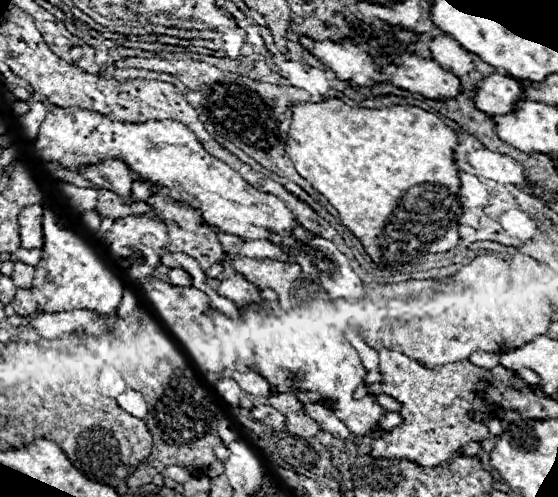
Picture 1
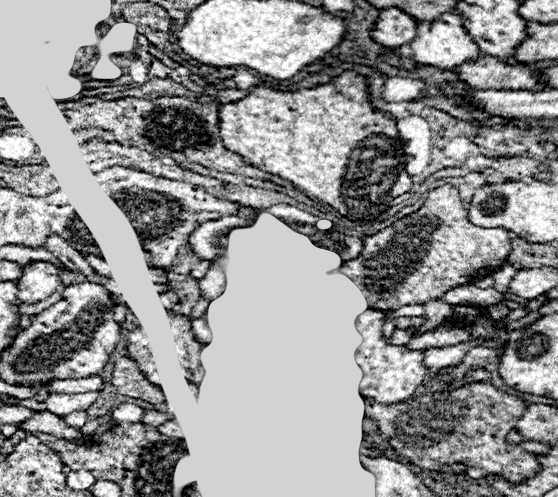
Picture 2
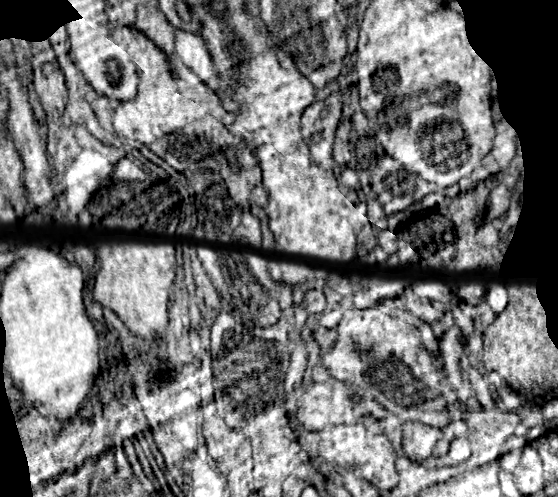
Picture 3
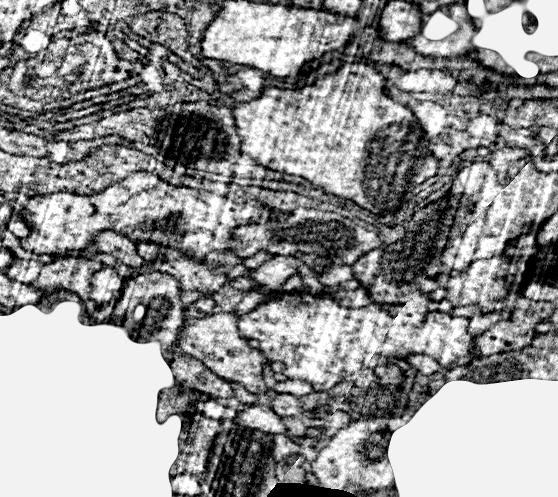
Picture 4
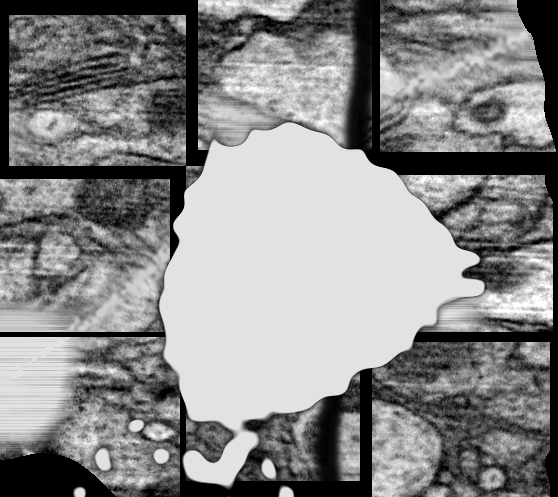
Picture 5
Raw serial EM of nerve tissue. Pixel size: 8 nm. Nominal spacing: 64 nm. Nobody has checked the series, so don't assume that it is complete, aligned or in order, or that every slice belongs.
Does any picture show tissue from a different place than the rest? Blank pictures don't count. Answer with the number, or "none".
none

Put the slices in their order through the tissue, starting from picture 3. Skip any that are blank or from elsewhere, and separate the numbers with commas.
3, 5, 2, 4, 1

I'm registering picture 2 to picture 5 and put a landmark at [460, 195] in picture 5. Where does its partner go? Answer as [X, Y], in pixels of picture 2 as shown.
[488, 263]

